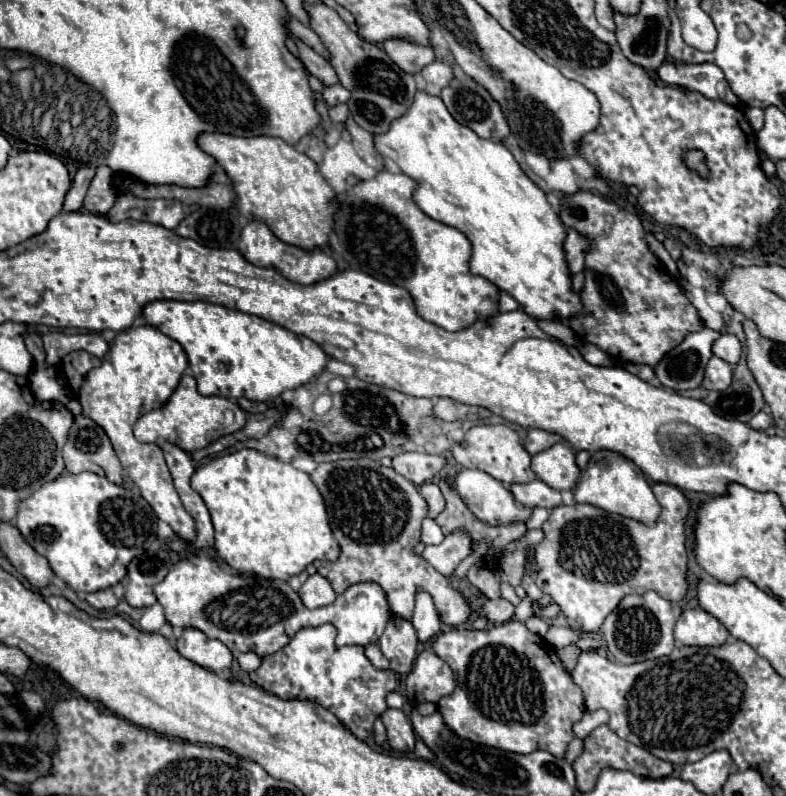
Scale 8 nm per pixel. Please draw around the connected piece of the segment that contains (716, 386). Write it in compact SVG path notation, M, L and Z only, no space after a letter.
M713 356L705 368L705 378L701 386L707 390L725 390L731 384L731 374L733 374L731 366L721 358Z

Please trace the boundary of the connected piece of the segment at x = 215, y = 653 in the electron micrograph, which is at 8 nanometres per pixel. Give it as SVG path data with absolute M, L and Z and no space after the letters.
M183 628L183 634L177 638L177 650L187 660L213 672L227 670L233 662L233 654L223 642L207 638L197 628Z

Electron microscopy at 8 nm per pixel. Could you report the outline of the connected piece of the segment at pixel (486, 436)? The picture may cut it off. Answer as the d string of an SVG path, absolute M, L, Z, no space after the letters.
M483 424L483 426L473 426L459 444L455 444L451 448L453 458L465 466L465 468L477 468L487 472L489 476L493 476L495 480L503 482L503 484L511 484L511 482L531 482L535 478L533 470L529 468L531 456L523 450L519 434L505 426L505 424Z

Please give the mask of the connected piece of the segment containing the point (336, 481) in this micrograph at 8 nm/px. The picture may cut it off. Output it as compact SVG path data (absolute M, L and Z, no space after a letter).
M337 460L319 464L311 474L311 480L325 500L333 536L341 546L341 556L335 562L315 562L315 568L331 582L337 594L357 582L377 582L387 594L391 612L409 620L413 616L415 592L421 588L433 596L445 626L467 622L471 606L463 594L451 588L449 578L413 552L415 544L419 544L421 520L429 512L429 506L415 484L375 460Z

